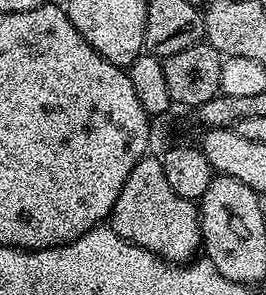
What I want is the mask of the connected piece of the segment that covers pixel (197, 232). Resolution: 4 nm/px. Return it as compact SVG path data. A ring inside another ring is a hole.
M145 157L133 165L133 173L125 177L121 193L109 216L109 226L125 241L141 249L149 249L169 263L192 262L200 254L203 234L199 224L199 209L192 200L177 197L165 178L162 158Z

